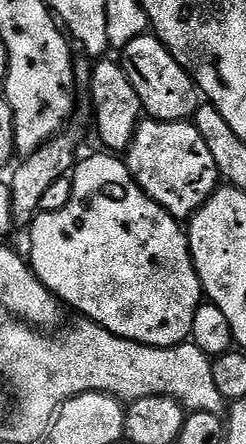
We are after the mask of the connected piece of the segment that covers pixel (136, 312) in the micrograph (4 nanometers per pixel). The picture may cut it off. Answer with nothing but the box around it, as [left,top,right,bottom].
[29,154,205,348]

